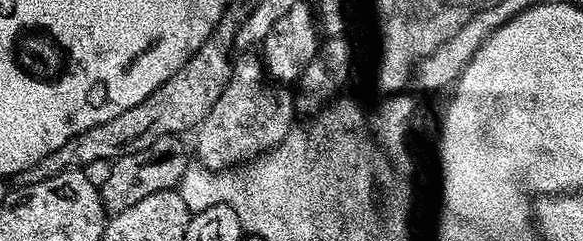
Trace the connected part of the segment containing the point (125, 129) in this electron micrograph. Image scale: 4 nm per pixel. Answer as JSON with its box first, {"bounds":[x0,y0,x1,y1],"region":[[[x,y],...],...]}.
{"bounds":[17,18,241,185],"region":[[[223,18],[213,29],[212,35],[192,55],[192,59],[188,59],[188,63],[184,63],[184,67],[180,67],[180,71],[172,75],[172,79],[156,87],[156,91],[152,91],[152,95],[148,95],[142,103],[136,103],[136,107],[128,107],[128,111],[116,115],[116,119],[108,119],[108,123],[100,123],[68,139],[68,143],[56,147],[56,151],[44,155],[40,163],[17,174],[17,184],[31,185],[54,177],[57,173],[82,171],[85,170],[85,165],[94,165],[97,161],[113,163],[120,157],[143,153],[145,149],[167,137],[178,137],[182,133],[189,134],[197,130],[198,124],[205,119],[208,111],[212,111],[216,99],[220,99],[228,83],[232,68],[230,51],[235,48],[236,35],[241,26],[241,18]]]}

